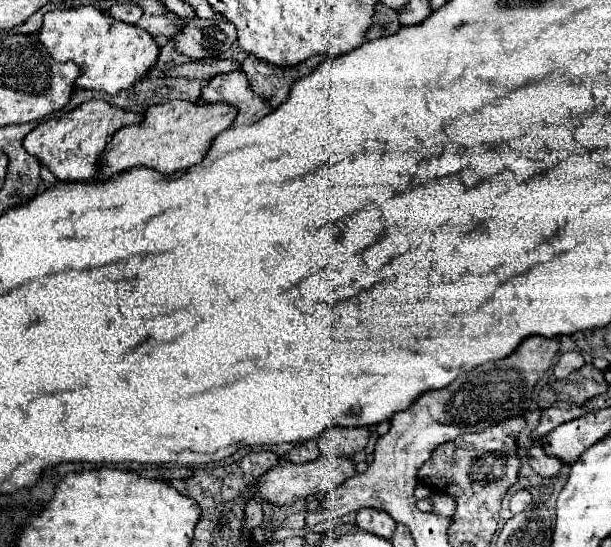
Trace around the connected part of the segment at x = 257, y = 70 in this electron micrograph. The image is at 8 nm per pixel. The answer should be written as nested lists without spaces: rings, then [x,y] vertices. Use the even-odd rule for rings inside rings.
[[[249,55],[249,83],[253,91],[271,101],[271,107],[275,109],[287,99],[291,83],[309,75],[325,59],[327,55],[313,55],[295,67],[277,67],[255,55]]]

